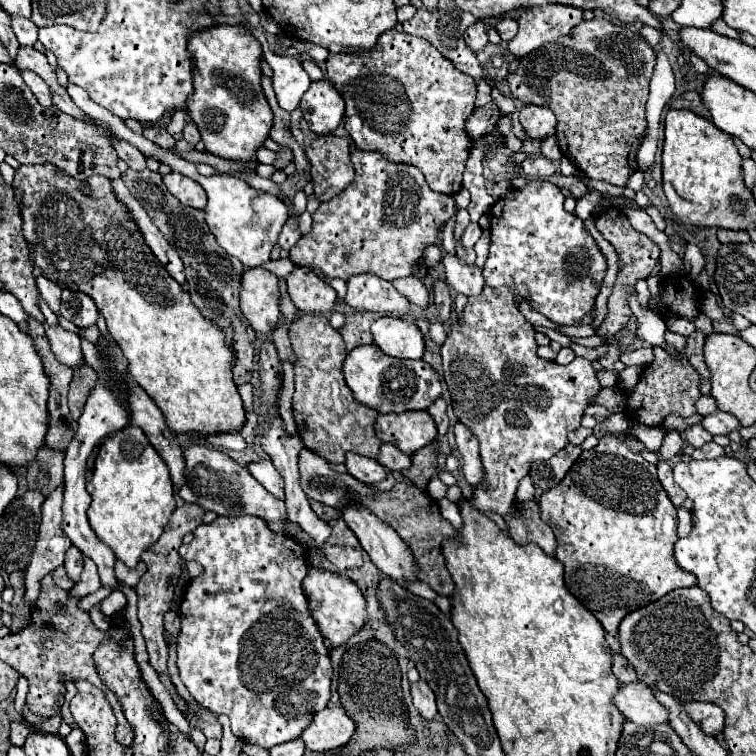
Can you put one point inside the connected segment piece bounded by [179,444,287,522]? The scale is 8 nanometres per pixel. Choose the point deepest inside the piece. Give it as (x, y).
(218, 483)

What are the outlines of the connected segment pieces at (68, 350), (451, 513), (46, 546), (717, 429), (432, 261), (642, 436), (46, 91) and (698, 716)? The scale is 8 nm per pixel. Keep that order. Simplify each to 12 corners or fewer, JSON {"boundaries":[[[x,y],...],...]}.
{"boundaries":[[[43,324],[51,350],[69,368],[83,366],[81,338]],[[447,498],[438,504],[442,516],[455,529],[462,528],[457,505]],[[63,488],[43,502],[33,560],[27,566],[27,610],[35,608],[41,578],[63,564],[71,540],[61,528]],[[717,410],[701,424],[711,434],[741,428],[735,416]],[[427,246],[421,262],[435,268],[443,258],[439,246]],[[629,424],[645,448],[659,452],[665,430]],[[23,70],[21,78],[41,106],[53,104],[51,88],[39,74]],[[687,702],[687,714],[705,734],[723,730],[723,710],[711,702]]]}

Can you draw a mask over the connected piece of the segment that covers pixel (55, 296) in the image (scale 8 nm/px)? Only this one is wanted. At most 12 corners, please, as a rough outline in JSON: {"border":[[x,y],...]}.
{"border":[[37,278],[43,300],[59,316],[61,288],[47,280]]}

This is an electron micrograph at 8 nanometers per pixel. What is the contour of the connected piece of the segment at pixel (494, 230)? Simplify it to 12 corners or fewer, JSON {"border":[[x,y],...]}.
{"border":[[549,180],[491,208],[491,286],[555,324],[593,310],[607,260]]}

